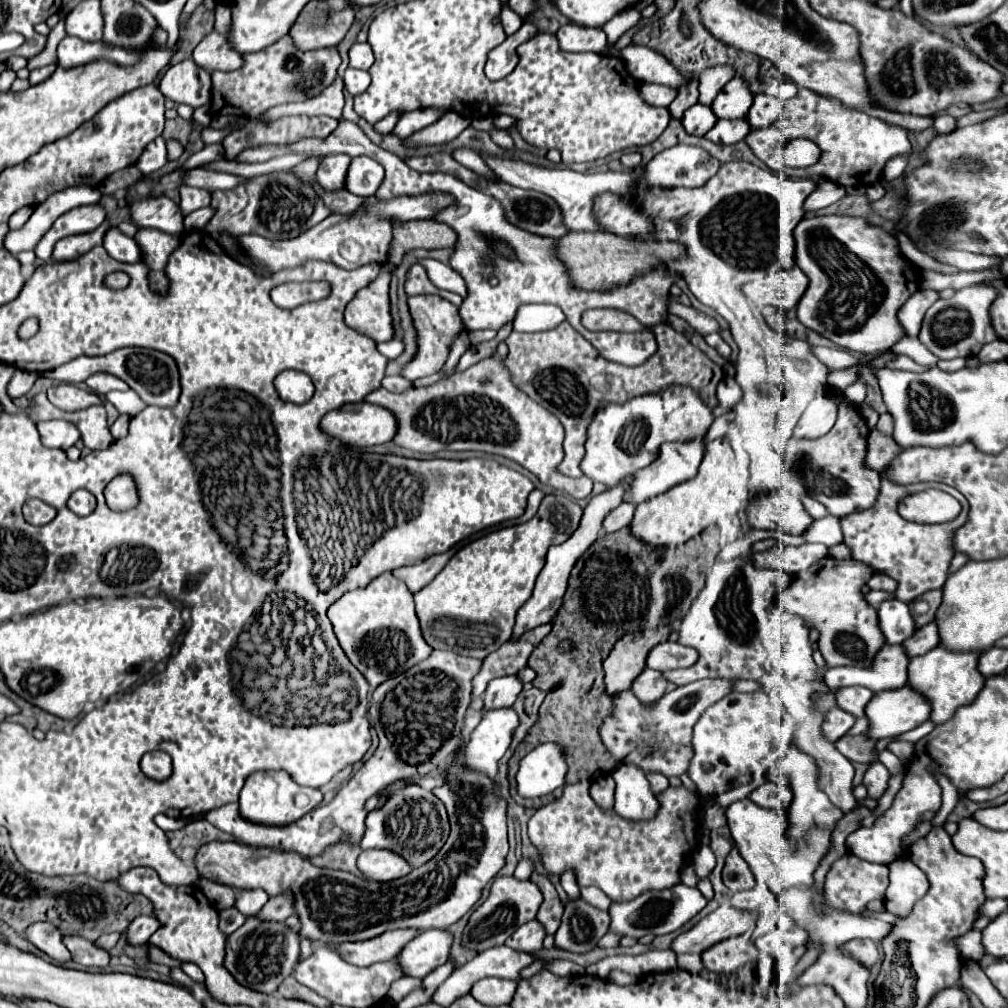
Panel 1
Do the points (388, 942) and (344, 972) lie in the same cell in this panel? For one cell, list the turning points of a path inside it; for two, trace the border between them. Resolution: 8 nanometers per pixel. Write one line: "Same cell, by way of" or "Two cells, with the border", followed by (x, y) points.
Two cells, with the border (336, 946), (336, 950), (339, 950), (340, 954), (349, 963), (359, 967), (368, 967), (373, 965), (373, 963), (387, 962), (397, 958)

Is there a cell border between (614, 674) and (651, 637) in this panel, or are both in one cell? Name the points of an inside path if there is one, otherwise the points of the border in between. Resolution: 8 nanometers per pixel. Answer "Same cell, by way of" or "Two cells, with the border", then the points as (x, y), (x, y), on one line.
Same cell, by way of (630, 655)

